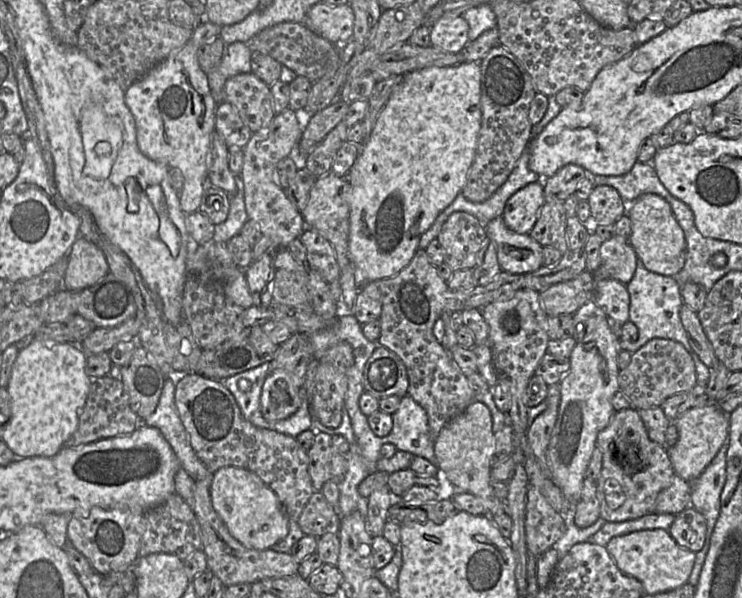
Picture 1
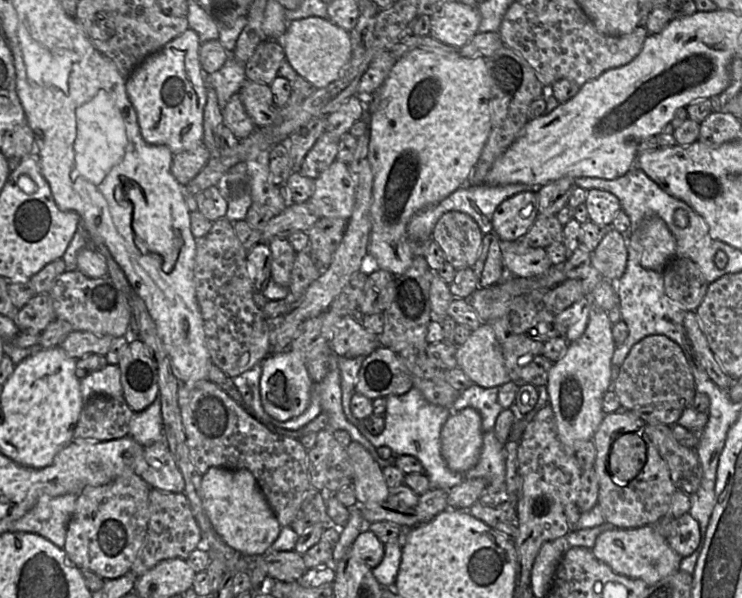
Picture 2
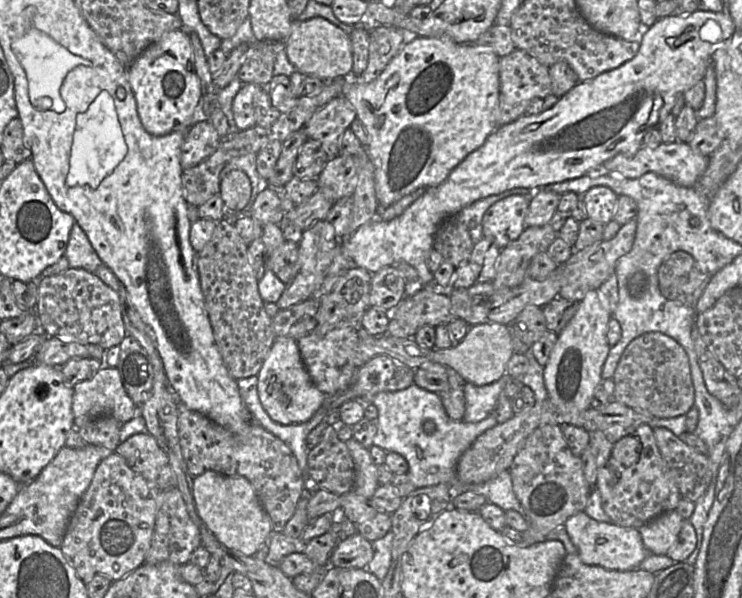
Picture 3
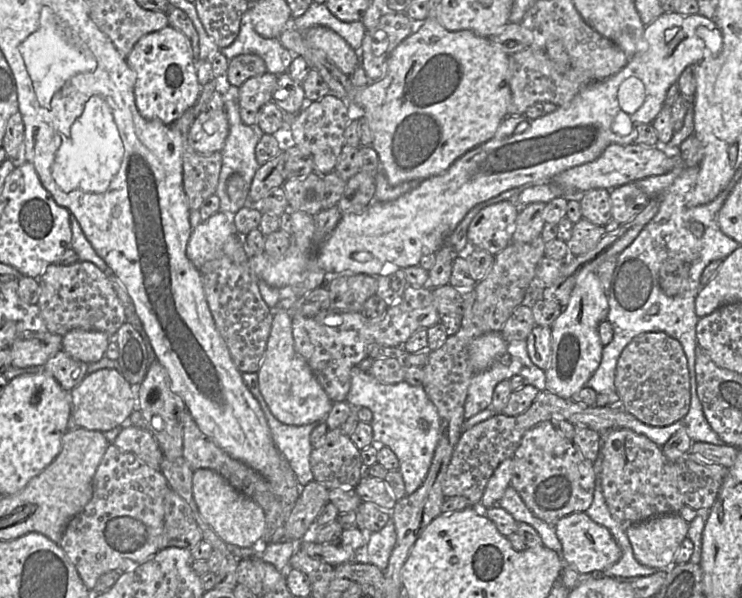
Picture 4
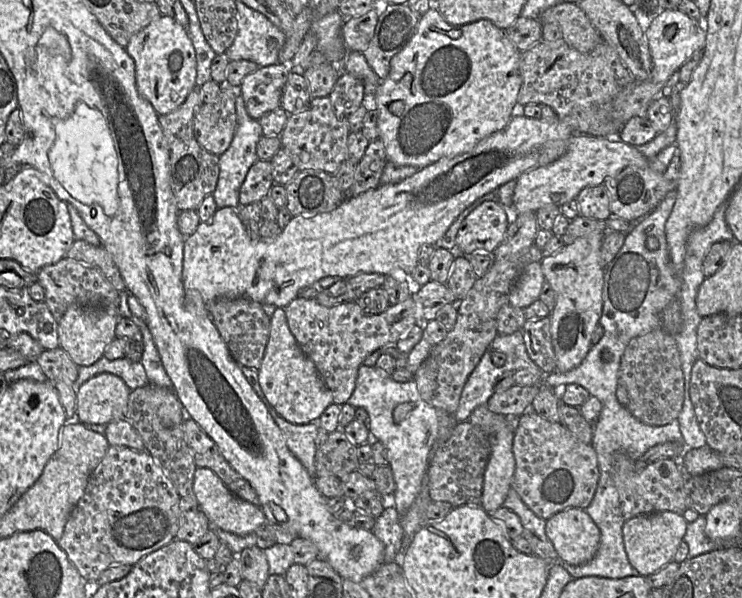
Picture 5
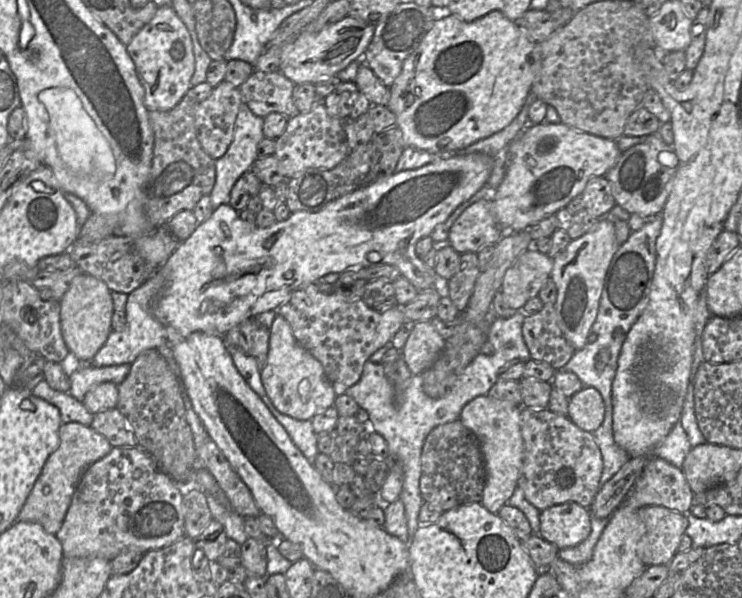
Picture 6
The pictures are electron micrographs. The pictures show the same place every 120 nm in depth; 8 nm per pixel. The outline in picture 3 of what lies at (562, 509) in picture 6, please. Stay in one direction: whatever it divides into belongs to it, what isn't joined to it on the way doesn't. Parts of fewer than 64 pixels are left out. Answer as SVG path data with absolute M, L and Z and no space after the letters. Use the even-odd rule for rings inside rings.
M583 511L568 518L563 527L576 547L580 559L586 565L625 572L638 569L641 562L649 555L638 529L599 522Z

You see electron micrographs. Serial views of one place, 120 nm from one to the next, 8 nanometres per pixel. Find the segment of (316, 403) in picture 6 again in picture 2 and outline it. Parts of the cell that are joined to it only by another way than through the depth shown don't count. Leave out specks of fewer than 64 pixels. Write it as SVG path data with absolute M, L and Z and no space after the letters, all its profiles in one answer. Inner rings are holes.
M287 349L280 353L269 354L261 365L260 396L265 412L278 421L287 421L304 413L310 404L314 382L300 355Z

